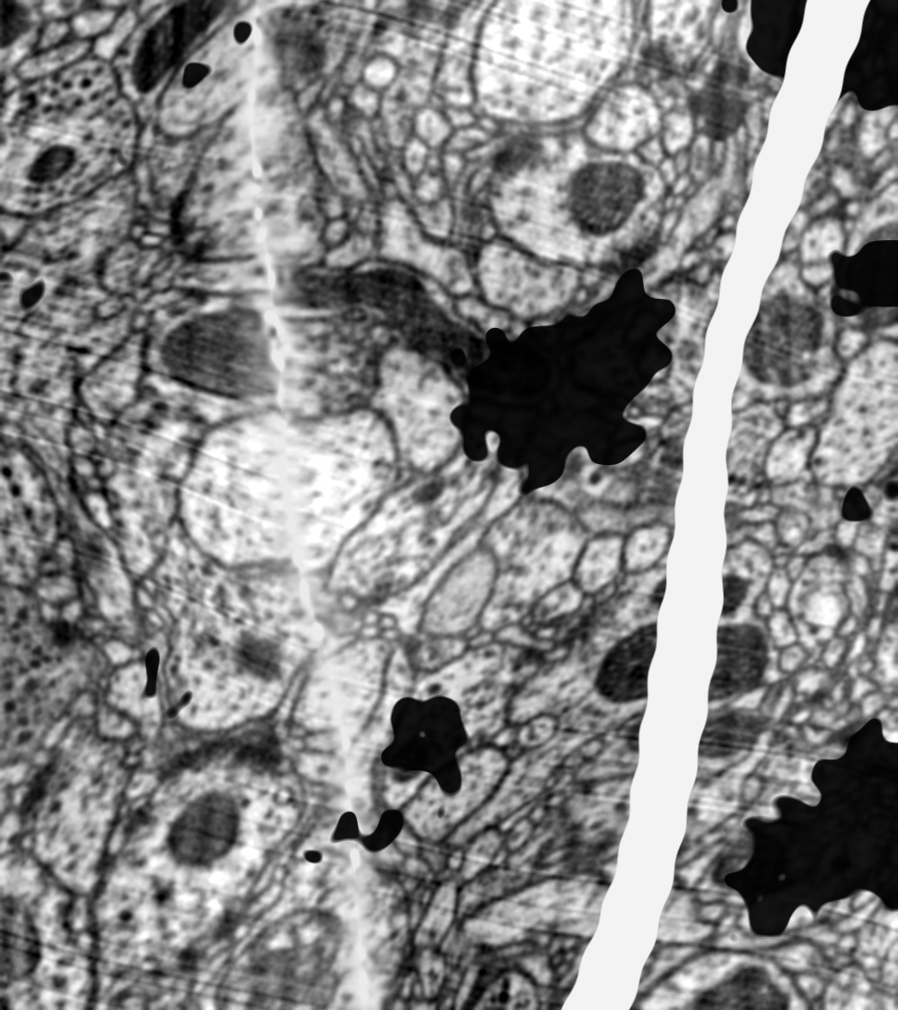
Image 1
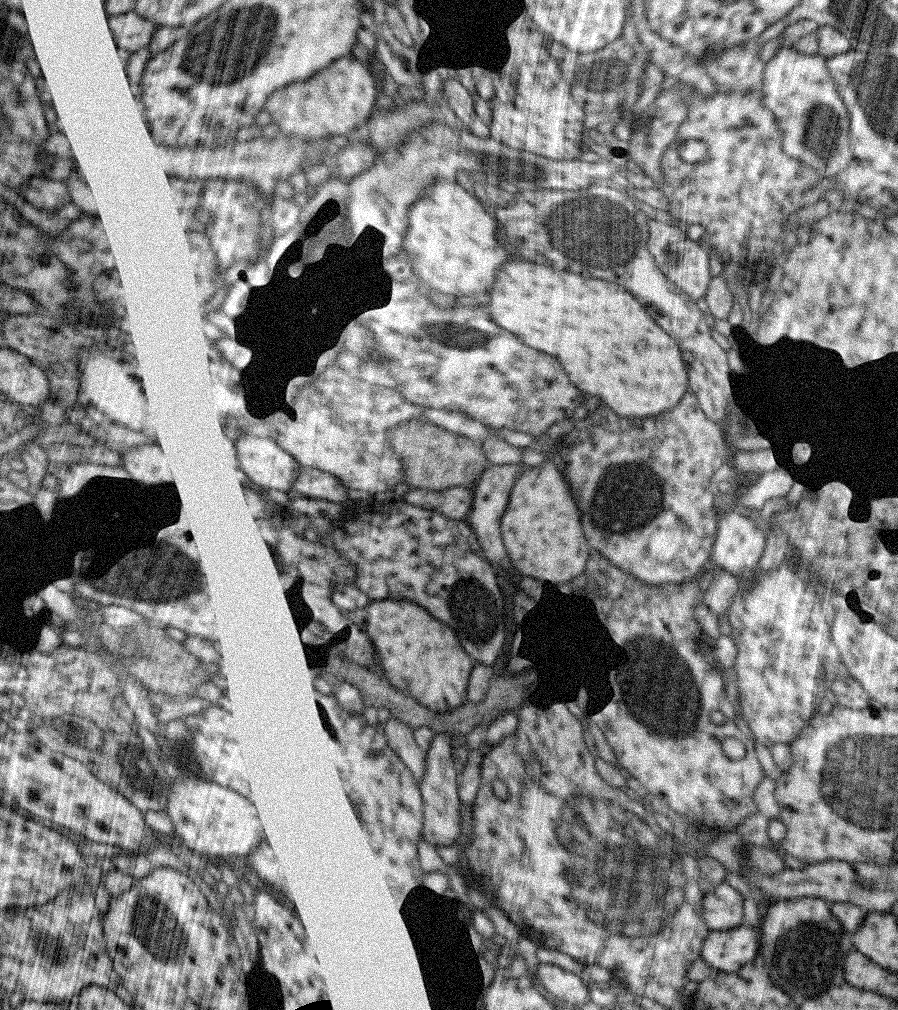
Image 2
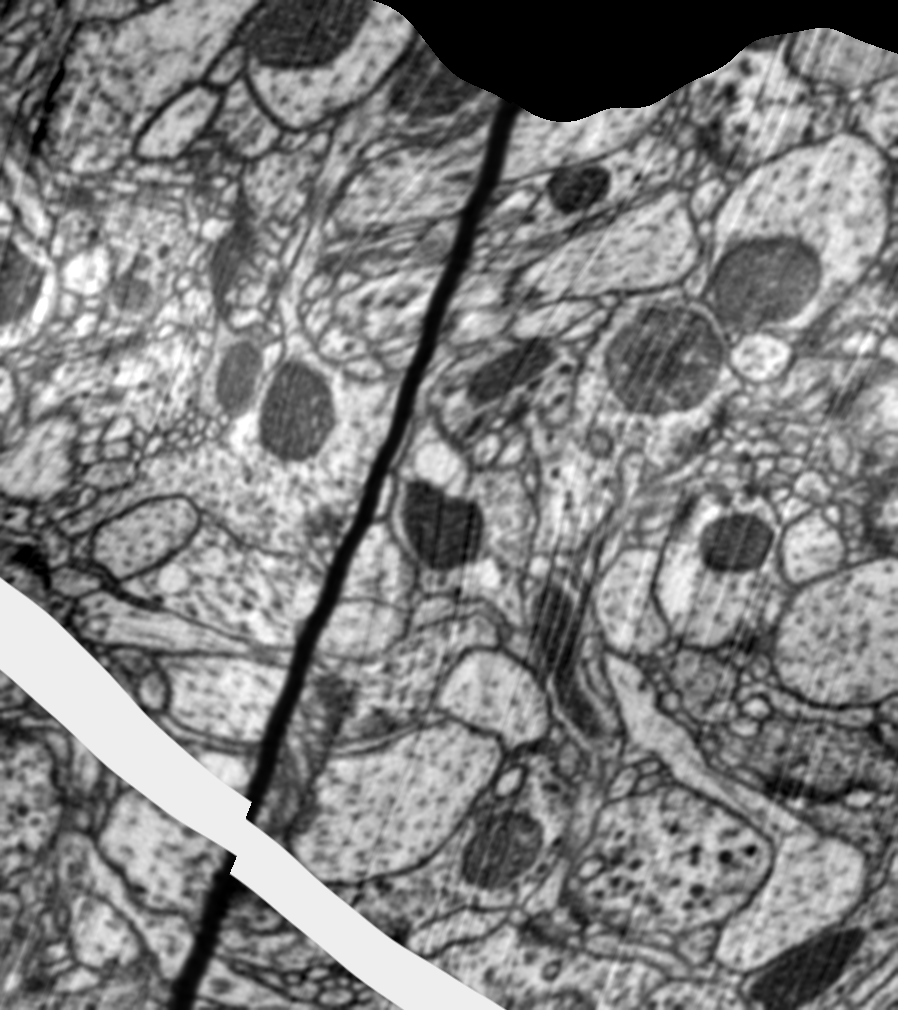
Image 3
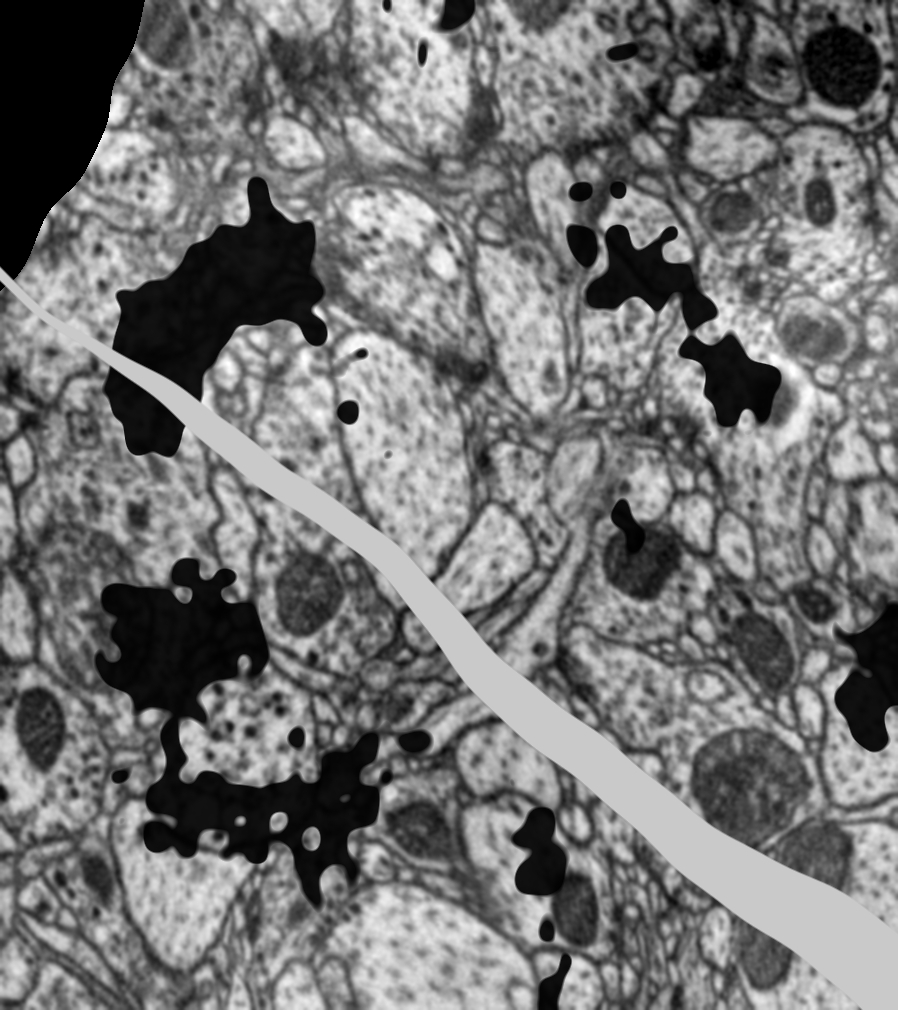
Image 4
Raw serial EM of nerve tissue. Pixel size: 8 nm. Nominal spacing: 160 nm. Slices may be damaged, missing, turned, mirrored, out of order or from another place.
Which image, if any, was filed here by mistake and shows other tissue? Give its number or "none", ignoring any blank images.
none

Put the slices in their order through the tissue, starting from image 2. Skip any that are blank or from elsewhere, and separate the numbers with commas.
2, 1, 3, 4

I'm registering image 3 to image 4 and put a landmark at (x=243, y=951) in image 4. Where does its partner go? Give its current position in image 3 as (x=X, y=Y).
(x=874, y=799)

